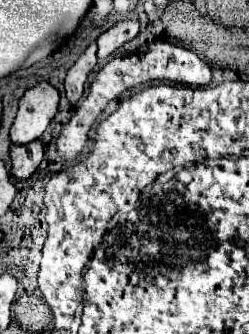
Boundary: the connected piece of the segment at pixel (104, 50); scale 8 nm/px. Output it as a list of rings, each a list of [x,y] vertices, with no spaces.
[[[121,21],[117,25],[113,25],[109,31],[105,31],[97,43],[99,43],[99,51],[97,57],[99,61],[107,59],[111,53],[115,53],[123,43],[131,41],[135,35],[139,33],[139,23],[137,21]]]

